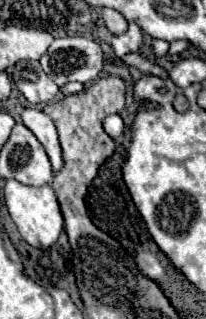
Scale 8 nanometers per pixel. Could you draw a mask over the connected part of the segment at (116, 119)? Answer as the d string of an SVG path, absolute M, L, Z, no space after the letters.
M108 115L106 119L104 119L104 131L110 135L110 137L118 137L118 135L122 135L122 131L124 131L124 121L122 121L122 117L120 115Z

